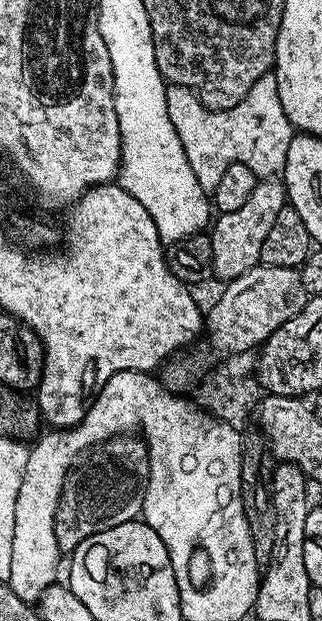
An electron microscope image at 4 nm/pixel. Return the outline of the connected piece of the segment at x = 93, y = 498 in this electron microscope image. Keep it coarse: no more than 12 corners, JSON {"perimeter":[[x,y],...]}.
{"perimeter":[[92,445],[64,479],[51,539],[71,554],[144,511],[148,446]]}

